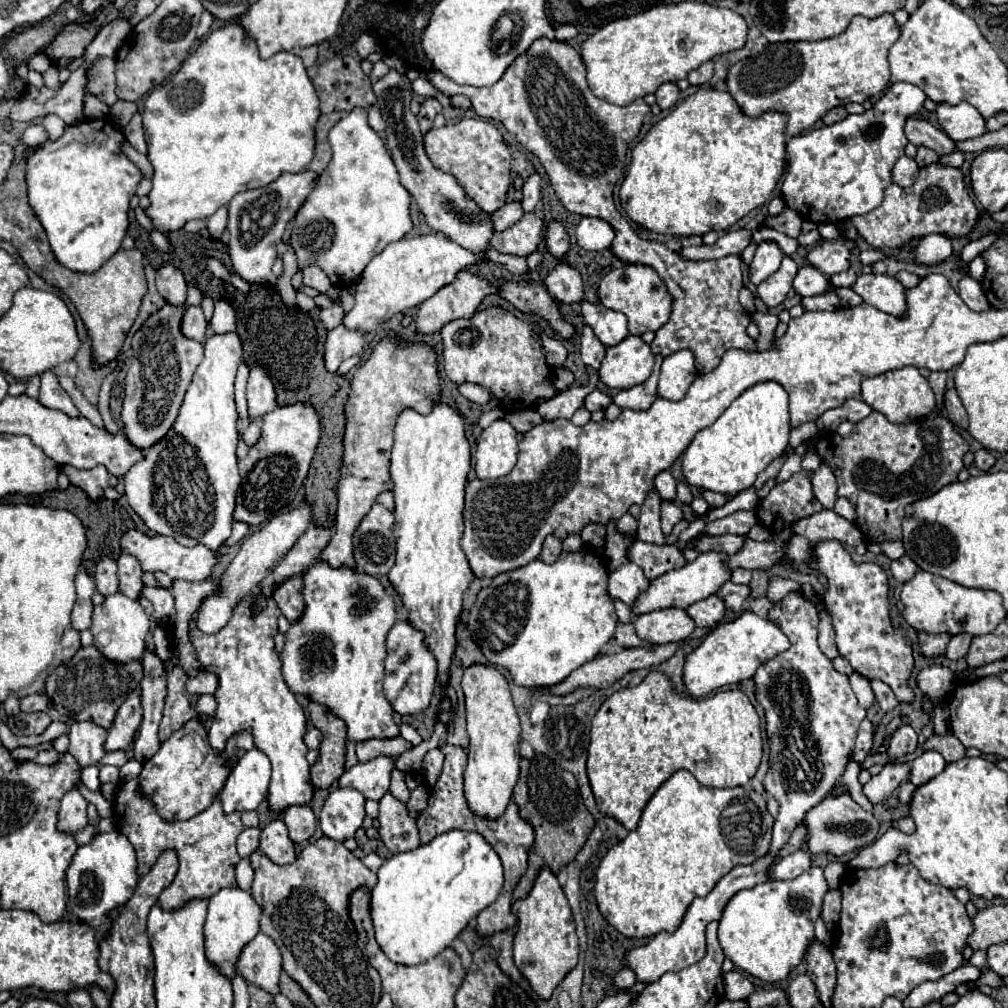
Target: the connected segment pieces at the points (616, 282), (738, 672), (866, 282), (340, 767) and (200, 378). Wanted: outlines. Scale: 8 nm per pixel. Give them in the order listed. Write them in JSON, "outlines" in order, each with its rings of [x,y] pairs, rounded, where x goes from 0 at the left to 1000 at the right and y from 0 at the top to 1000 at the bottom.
{"outlines":[[[[621,262],[601,270],[593,282],[593,296],[597,304],[617,310],[623,315],[623,329],[631,333],[637,333],[643,327],[651,329],[667,312],[667,294],[663,292],[657,276],[651,268],[637,262]]],[[[738,605],[728,617],[712,619],[700,635],[681,651],[679,679],[687,690],[700,690],[722,679],[730,679],[748,671],[748,667],[762,655],[782,645],[784,637],[780,629],[764,615],[750,611],[746,605]]],[[[855,272],[855,274],[851,274],[851,278],[847,280],[845,288],[847,288],[851,294],[855,294],[855,298],[857,298],[859,302],[863,302],[863,304],[867,304],[867,306],[871,306],[871,308],[875,308],[875,310],[879,310],[879,312],[885,312],[885,313],[889,313],[889,315],[895,315],[895,313],[901,310],[899,296],[897,296],[899,286],[897,286],[889,276],[885,276],[885,274],[881,274],[881,272],[873,272],[873,274],[871,274],[871,272]]],[[[308,696],[306,700],[310,718],[319,726],[319,738],[315,742],[317,750],[308,760],[308,778],[312,782],[327,782],[341,768],[341,744],[343,744],[343,724],[341,716],[329,710],[321,700]]],[[[234,329],[210,331],[202,339],[202,357],[192,369],[192,375],[185,387],[185,395],[181,399],[179,411],[171,421],[169,429],[145,446],[145,454],[129,464],[123,472],[125,480],[125,496],[131,506],[143,516],[143,520],[161,532],[171,532],[183,542],[202,540],[208,546],[216,546],[222,536],[228,532],[230,524],[230,508],[234,486],[238,480],[236,470],[236,454],[234,440],[238,437],[234,427],[234,403],[232,403],[232,373],[236,361],[240,359],[240,339]]]]}

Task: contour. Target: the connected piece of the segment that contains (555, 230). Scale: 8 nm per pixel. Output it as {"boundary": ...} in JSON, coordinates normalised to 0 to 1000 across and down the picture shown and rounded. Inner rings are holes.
{"boundary":[[[546,220],[544,224],[544,236],[542,236],[542,248],[556,256],[565,246],[563,232],[560,230],[560,224],[556,220]]]}

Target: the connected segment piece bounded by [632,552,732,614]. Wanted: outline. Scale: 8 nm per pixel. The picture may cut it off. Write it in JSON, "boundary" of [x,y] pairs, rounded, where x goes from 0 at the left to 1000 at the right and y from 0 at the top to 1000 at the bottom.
{"boundary":[[[694,548],[692,554],[685,560],[681,560],[675,565],[667,565],[663,569],[657,569],[655,573],[645,577],[645,583],[631,595],[629,599],[629,607],[631,609],[639,609],[639,607],[647,607],[647,605],[655,605],[655,603],[683,603],[692,595],[698,595],[706,589],[710,589],[714,585],[714,581],[718,577],[722,577],[726,571],[726,565],[722,565],[722,550],[718,548]]]}

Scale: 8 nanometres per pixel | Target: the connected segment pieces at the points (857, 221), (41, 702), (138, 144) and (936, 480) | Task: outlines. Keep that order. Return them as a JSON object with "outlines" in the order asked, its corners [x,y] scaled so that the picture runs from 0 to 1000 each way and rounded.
{"outlines":[[[[933,161],[913,167],[913,175],[907,185],[895,187],[891,183],[883,183],[877,192],[877,200],[869,208],[845,216],[851,232],[871,248],[897,246],[903,238],[917,236],[921,232],[935,232],[940,236],[960,234],[974,214],[962,196],[954,171]]],[[[30,688],[30,690],[22,692],[20,702],[24,706],[40,706],[40,704],[46,704],[48,702],[48,694],[42,688]]],[[[133,113],[129,123],[123,127],[123,135],[125,139],[141,153],[147,153],[147,145],[145,145],[145,137],[143,137],[143,129],[141,129],[141,115]]],[[[925,369],[921,375],[929,397],[931,397],[931,405],[929,405],[929,415],[921,415],[921,417],[911,417],[909,421],[883,421],[873,409],[865,409],[861,415],[857,415],[855,419],[847,421],[847,427],[843,433],[835,435],[829,429],[823,431],[815,431],[810,435],[810,450],[813,454],[815,460],[823,462],[823,466],[827,468],[829,476],[831,476],[831,494],[837,492],[841,496],[845,496],[849,492],[849,522],[853,524],[853,528],[861,534],[861,536],[869,536],[871,532],[879,532],[881,536],[895,536],[895,518],[899,512],[899,502],[905,498],[911,498],[913,494],[921,494],[925,490],[929,490],[933,484],[948,478],[950,468],[956,464],[954,460],[954,452],[960,446],[958,437],[948,429],[948,425],[933,413],[933,403],[937,397],[937,389],[938,389],[938,369]]]]}

